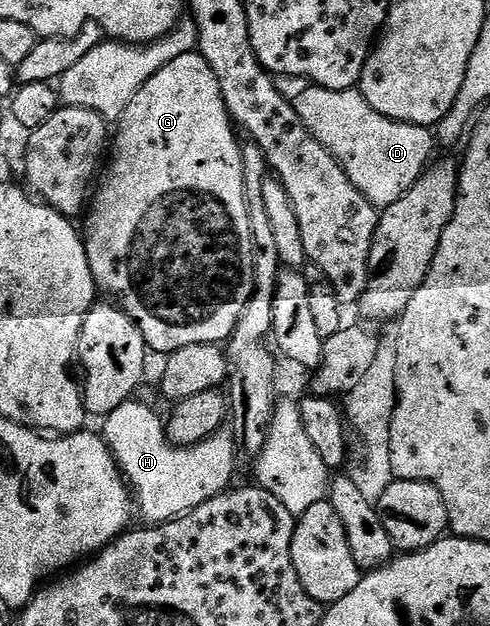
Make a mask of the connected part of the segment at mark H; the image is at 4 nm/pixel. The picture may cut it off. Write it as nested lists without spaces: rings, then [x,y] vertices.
[[[139,398],[121,402],[117,410],[102,417],[101,435],[115,458],[132,493],[133,504],[148,525],[168,524],[178,516],[192,512],[201,502],[217,498],[232,487],[235,464],[239,462],[235,427],[226,423],[200,444],[181,448],[167,437],[166,427],[155,420],[143,420],[143,404]]]

